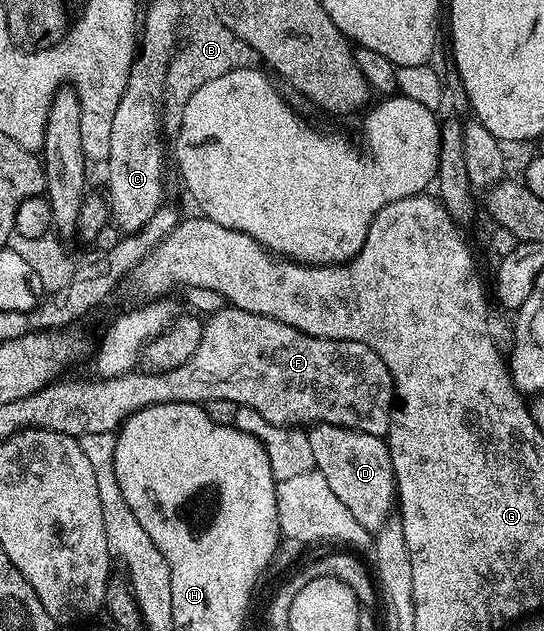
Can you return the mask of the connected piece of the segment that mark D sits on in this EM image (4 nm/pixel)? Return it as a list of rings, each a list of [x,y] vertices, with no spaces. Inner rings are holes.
[[[315,423],[308,431],[308,445],[312,445],[314,470],[321,473],[324,481],[328,481],[332,493],[340,497],[340,502],[347,507],[348,513],[352,513],[352,517],[356,517],[356,521],[360,521],[360,525],[366,531],[371,533],[379,531],[386,524],[386,520],[391,518],[393,511],[390,510],[395,510],[396,507],[394,470],[387,440],[381,435],[337,427],[331,423]]]

